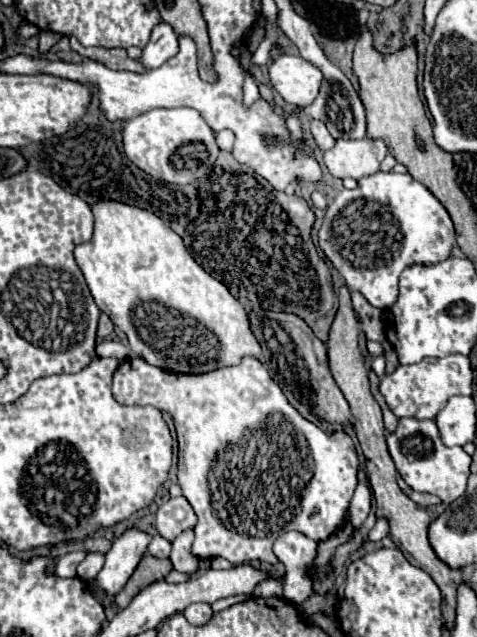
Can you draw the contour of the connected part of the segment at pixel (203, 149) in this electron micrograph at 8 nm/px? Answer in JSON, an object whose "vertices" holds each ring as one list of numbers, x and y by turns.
{"vertices":[[190,107,178,109,154,109,126,123,124,131,126,157,144,173,166,183,188,185,210,173,210,167,218,159,218,145,214,131,206,125,202,115]]}

